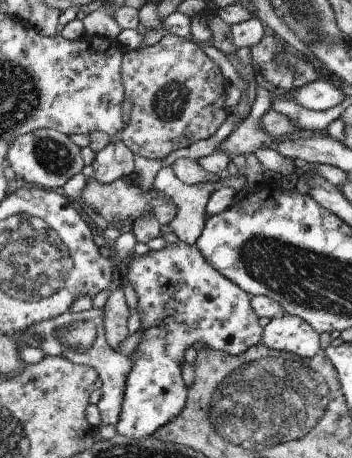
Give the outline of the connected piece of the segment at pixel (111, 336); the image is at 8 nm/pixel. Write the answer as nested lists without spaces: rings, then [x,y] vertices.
[[[117,286],[110,293],[108,301],[104,307],[104,329],[105,337],[109,347],[118,351],[120,343],[130,336],[128,332],[128,318],[133,312],[128,309],[124,291]]]

